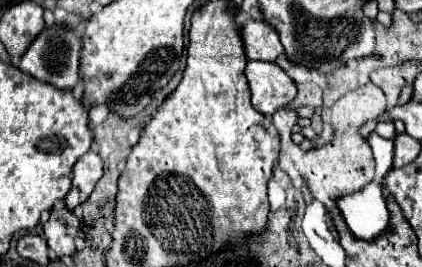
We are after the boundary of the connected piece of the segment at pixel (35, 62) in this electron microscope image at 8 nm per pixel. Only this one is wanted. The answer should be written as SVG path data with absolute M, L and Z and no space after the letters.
M53 23L51 27L45 25L43 31L35 37L35 41L29 45L29 49L23 53L19 61L19 69L43 83L55 85L57 89L73 89L79 83L79 75L77 75L79 53L81 53L81 41L67 25L63 23Z

